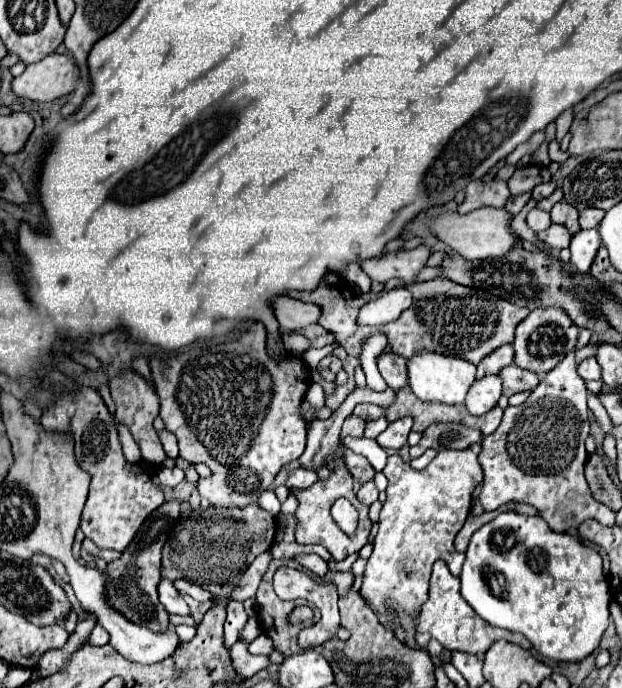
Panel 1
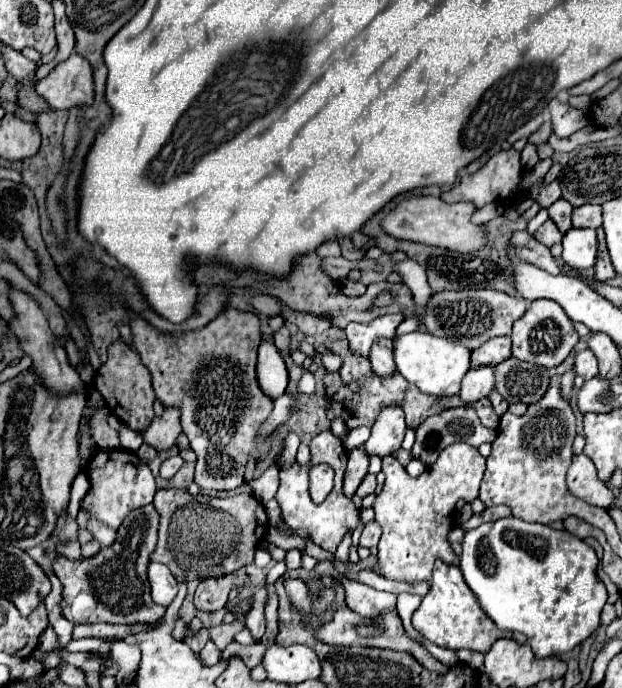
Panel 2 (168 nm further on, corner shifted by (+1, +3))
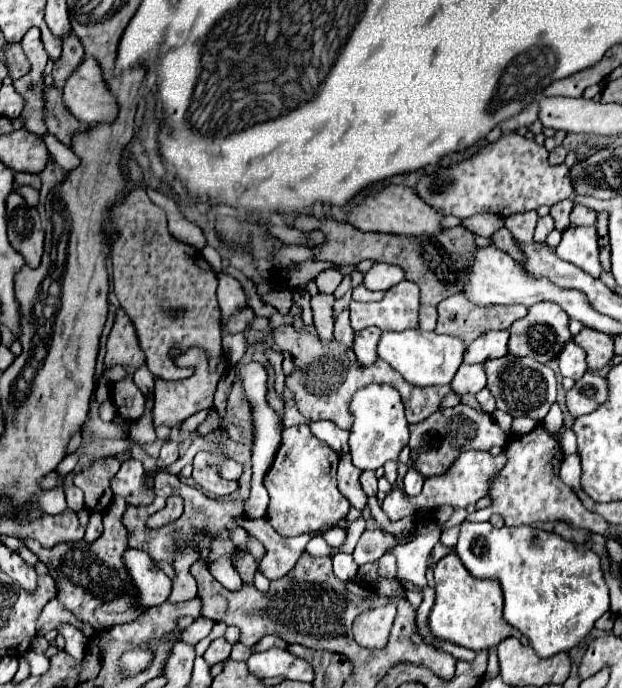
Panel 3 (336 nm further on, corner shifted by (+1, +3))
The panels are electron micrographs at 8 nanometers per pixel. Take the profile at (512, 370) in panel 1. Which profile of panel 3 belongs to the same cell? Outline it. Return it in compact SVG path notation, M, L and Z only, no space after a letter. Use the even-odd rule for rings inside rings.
M507 354L497 360L487 360L485 370L487 370L487 388L497 400L497 408L509 412L511 416L529 416L541 422L549 412L551 404L555 402L557 392L555 372L549 366L535 362L533 358L515 358Z

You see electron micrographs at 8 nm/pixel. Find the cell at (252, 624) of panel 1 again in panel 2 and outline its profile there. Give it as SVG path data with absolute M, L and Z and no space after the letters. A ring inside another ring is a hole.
M235 620L231 624L217 624L217 626L211 626L209 628L209 640L219 648L219 650L225 650L227 644L233 642L233 636L245 628L245 620Z

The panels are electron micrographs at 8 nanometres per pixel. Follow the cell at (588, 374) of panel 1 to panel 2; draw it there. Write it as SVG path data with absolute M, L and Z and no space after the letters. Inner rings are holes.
M589 348L581 350L575 354L575 374L585 378L585 380L591 380L597 376L597 358L591 354Z

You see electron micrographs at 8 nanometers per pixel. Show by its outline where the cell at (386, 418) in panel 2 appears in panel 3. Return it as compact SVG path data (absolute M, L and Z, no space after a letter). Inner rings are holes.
M371 384L355 392L351 400L351 412L355 414L355 424L349 436L353 464L359 470L377 470L389 460L399 462L399 452L409 444L409 430L399 392L387 384Z

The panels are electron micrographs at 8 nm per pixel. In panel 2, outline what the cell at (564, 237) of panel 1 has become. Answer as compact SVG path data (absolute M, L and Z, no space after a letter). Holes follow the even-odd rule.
M547 220L533 236L535 236L537 242L541 242L545 246L553 246L555 242L561 242L563 240L563 234L559 232L559 228L555 226L553 220Z

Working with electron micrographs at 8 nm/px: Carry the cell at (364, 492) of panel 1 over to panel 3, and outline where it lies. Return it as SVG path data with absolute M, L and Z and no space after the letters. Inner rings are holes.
M363 472L361 474L361 486L363 486L363 492L367 496L375 496L377 494L377 476L375 476L375 472Z

